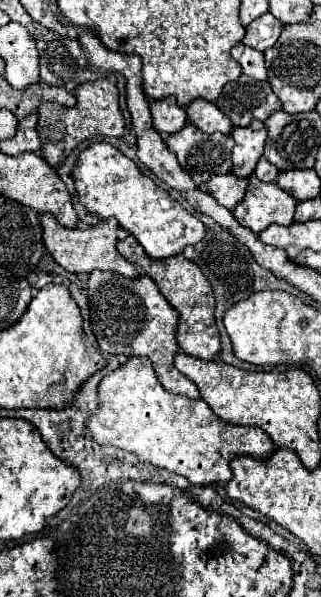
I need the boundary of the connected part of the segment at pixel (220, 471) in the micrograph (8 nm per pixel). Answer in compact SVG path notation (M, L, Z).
M138 356L130 358L100 382L100 408L86 424L98 444L134 452L140 460L180 474L196 486L228 482L232 478L230 460L236 456L246 454L256 460L266 460L276 450L264 430L234 426L220 420L204 400L190 400L164 390L152 362Z

